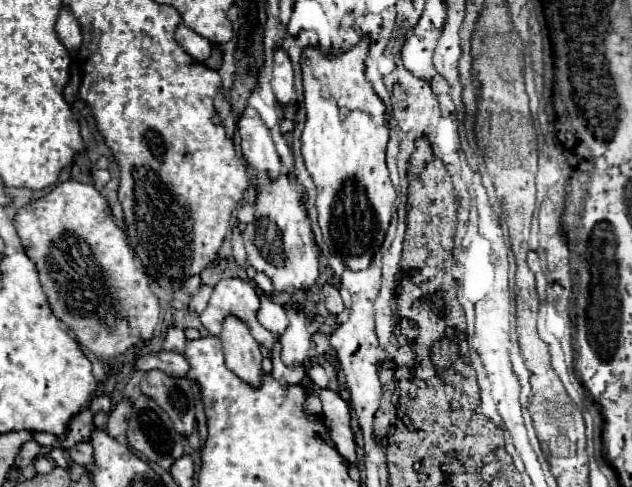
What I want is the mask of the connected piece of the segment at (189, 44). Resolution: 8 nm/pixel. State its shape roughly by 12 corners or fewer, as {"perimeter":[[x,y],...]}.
{"perimeter":[[181,24],[177,42],[195,60],[205,62],[213,44]]}

